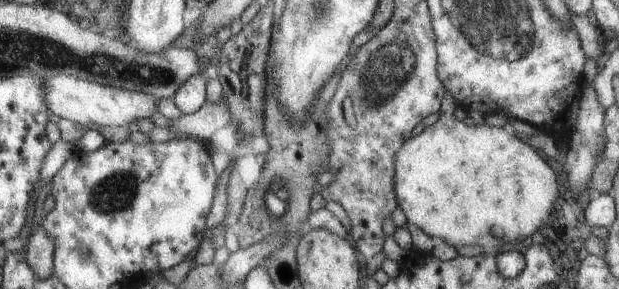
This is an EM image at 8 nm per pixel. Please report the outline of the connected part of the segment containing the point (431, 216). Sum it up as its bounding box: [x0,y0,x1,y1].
[393,90,558,251]

